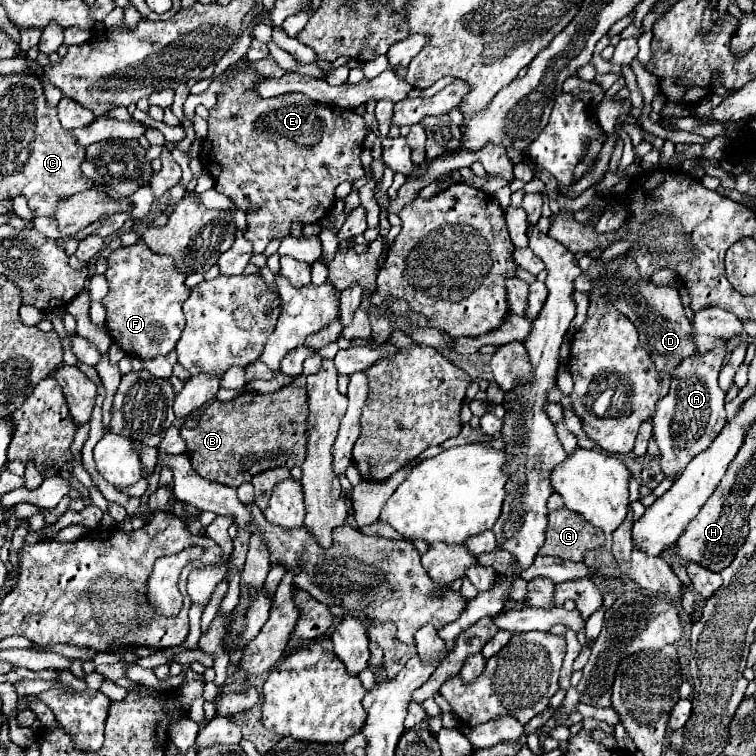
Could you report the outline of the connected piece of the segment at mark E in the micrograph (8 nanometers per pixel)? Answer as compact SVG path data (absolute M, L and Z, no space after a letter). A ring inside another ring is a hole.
M250 70L234 72L230 82L218 94L216 106L210 110L208 118L208 142L202 140L200 162L214 178L214 188L228 196L230 202L246 212L248 226L242 232L252 244L254 254L264 252L270 240L286 238L292 232L292 224L318 224L334 208L336 186L344 180L360 180L366 172L362 168L360 154L364 150L364 138L370 126L364 124L350 108L334 108L316 104L302 94L286 94L276 98L258 96L252 86L258 82L258 74Z

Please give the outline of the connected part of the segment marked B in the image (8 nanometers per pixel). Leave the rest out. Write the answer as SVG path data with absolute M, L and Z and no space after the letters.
M304 376L292 384L268 392L242 392L230 402L212 400L204 410L196 428L182 428L186 454L192 468L206 480L238 488L250 476L274 466L300 466L306 452L306 380Z

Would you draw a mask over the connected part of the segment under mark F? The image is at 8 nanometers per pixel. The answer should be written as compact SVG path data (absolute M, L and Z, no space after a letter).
M144 242L120 246L108 256L108 294L102 304L106 308L106 328L110 338L128 354L138 358L156 358L174 350L182 330L182 304L190 290L184 286L184 274L174 268L170 256L152 254Z

